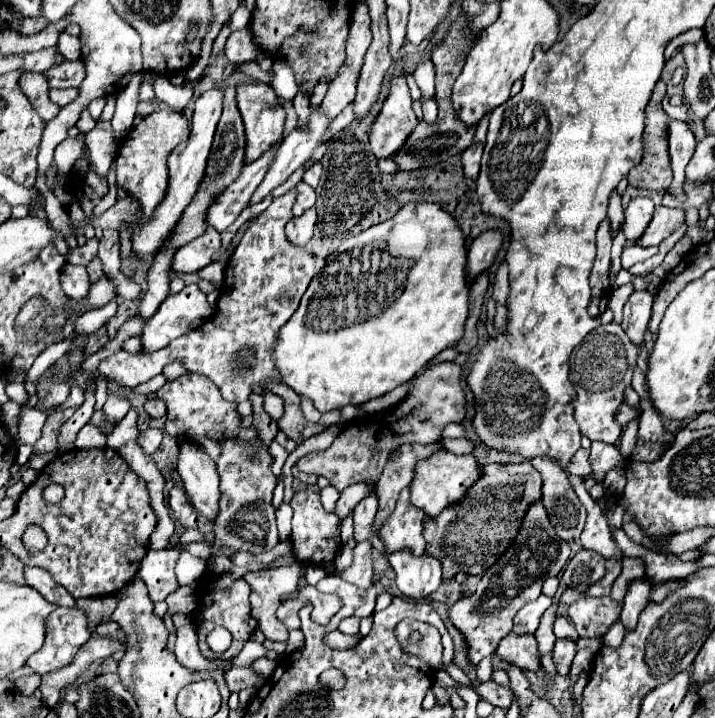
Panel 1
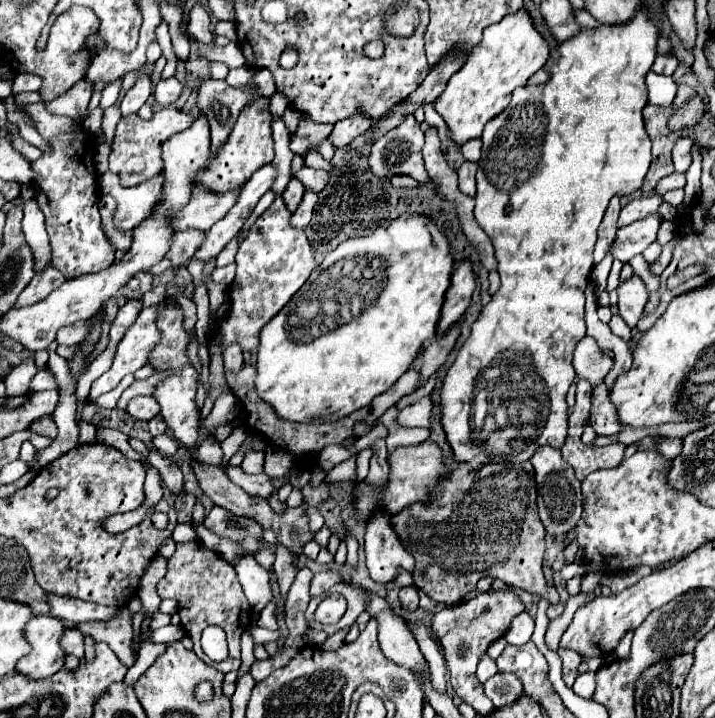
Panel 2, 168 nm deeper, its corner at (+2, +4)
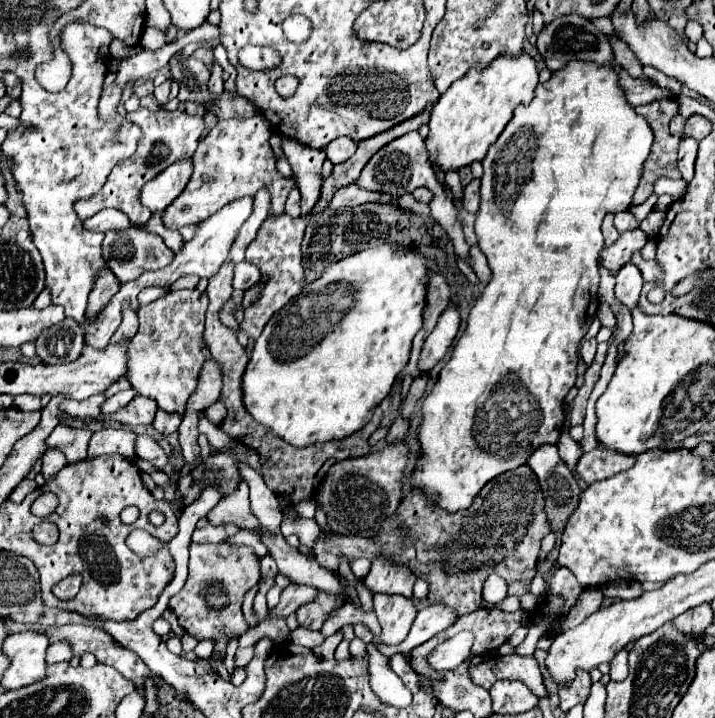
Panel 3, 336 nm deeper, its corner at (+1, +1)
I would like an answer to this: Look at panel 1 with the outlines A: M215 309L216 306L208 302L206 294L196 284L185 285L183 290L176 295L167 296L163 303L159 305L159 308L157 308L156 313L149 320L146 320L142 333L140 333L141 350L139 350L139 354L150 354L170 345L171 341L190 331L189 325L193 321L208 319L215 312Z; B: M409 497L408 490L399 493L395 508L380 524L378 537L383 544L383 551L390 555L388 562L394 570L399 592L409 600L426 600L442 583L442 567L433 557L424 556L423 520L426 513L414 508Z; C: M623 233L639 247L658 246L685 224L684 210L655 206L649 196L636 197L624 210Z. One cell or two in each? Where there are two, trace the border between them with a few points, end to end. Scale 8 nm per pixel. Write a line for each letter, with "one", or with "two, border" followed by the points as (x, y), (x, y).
A: one
B: two, border (423, 554), (421, 553), (417, 556), (404, 550), (395, 551), (390, 555)
C: two, border (656, 206), (646, 225), (636, 243)

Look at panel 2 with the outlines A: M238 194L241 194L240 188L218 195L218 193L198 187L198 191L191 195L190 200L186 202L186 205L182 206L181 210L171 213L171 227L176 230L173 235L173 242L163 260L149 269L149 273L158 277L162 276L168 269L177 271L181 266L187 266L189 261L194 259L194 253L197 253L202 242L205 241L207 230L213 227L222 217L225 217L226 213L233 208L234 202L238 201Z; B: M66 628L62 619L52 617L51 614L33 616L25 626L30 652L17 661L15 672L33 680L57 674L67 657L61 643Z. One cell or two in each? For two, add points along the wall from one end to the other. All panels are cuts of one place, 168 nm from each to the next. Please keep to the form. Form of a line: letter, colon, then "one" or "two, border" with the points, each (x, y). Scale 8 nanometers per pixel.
A: two, border (176, 232), (188, 228), (205, 232)
B: one

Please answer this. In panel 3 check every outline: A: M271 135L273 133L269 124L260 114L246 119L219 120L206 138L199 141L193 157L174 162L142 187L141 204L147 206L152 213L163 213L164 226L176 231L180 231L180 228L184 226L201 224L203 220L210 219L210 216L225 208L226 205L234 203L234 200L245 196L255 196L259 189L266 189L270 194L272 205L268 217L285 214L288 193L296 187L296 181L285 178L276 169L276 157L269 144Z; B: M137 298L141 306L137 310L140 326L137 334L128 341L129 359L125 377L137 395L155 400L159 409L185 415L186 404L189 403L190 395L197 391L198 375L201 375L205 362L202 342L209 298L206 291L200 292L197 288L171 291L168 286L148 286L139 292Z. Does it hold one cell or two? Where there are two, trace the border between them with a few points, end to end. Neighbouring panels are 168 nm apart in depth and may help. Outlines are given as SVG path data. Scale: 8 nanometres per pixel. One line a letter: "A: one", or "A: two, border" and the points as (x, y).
A: two, border (193, 157), (192, 173), (189, 180), (180, 194), (163, 212)
B: two, border (170, 290), (155, 299), (141, 306)

